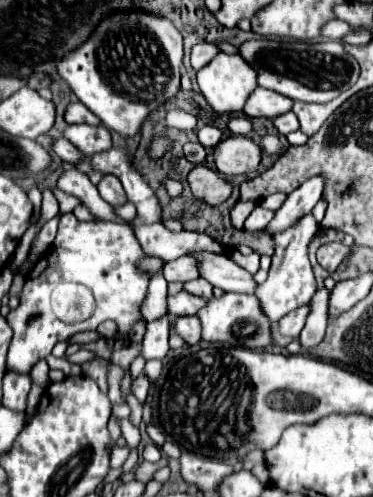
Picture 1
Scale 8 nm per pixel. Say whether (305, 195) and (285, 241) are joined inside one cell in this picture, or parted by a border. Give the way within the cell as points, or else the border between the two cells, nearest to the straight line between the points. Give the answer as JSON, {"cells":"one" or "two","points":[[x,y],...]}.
{"cells":"two","points":[[273,237],[287,230],[290,226],[295,225],[296,222],[300,221],[300,218],[312,213]]}

